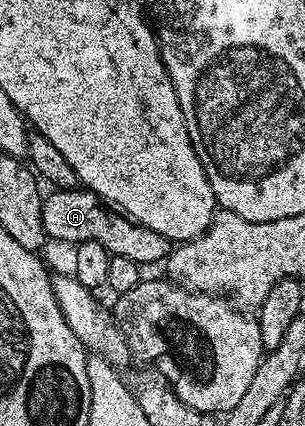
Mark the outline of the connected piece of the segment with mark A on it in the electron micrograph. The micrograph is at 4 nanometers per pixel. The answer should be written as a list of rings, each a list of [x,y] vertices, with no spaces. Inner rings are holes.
[[[83,186],[50,192],[49,196],[47,193],[43,197],[42,206],[42,226],[49,241],[61,240],[69,246],[82,242],[98,242],[98,246],[106,249],[109,256],[125,256],[141,266],[156,264],[159,260],[160,263],[167,261],[170,255],[170,241],[165,236],[105,206],[96,193],[89,192]]]

